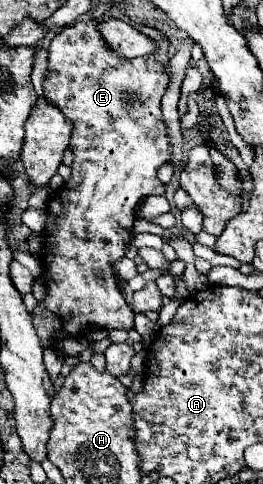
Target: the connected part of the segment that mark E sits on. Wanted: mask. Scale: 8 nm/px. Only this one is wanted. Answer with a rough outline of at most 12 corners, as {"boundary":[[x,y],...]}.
{"boundary":[[96,20],[48,48],[72,120],[48,204],[44,348],[132,326],[112,264],[164,196],[168,66],[124,60]]}

